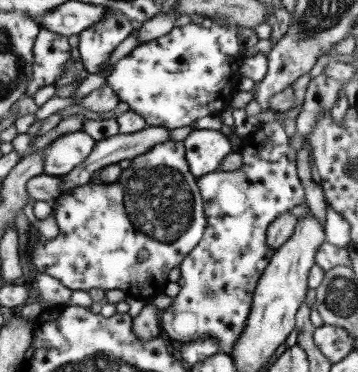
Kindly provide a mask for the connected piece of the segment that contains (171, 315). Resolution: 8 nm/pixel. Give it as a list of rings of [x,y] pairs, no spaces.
[[[273,118],[261,123],[257,134],[251,132],[248,137],[251,144],[239,152],[243,162],[239,169],[229,172],[211,171],[196,178],[205,215],[205,228],[199,242],[177,266],[180,271],[180,278],[176,282],[181,288],[179,294],[161,312],[161,328],[171,340],[189,343],[199,338],[209,338],[216,343],[218,352],[225,354],[233,350],[244,330],[257,280],[274,254],[265,244],[267,226],[279,214],[304,202],[303,187],[295,172],[295,149],[289,145],[281,121]]]

